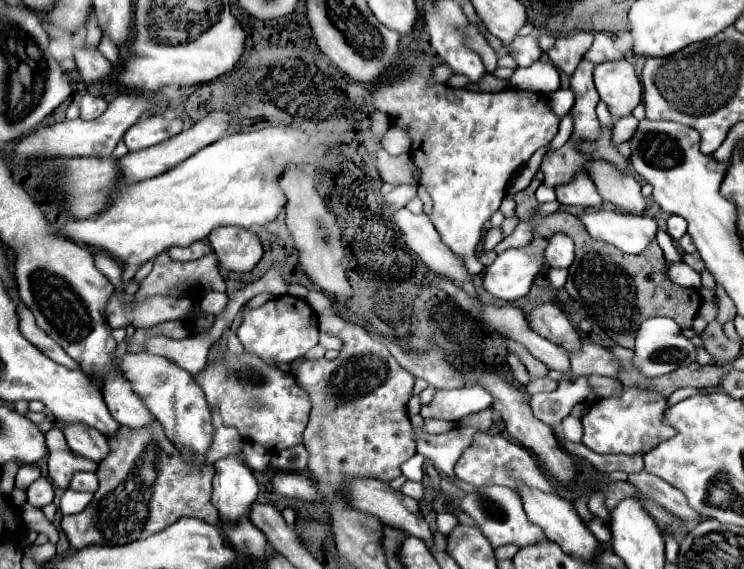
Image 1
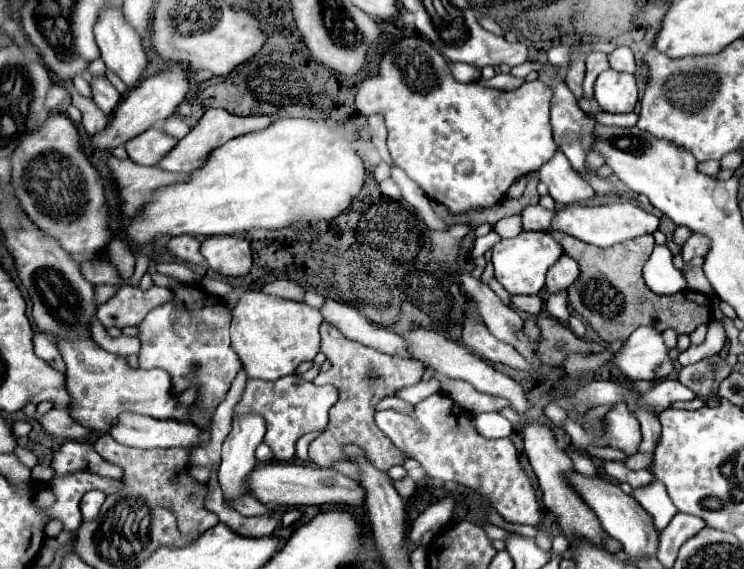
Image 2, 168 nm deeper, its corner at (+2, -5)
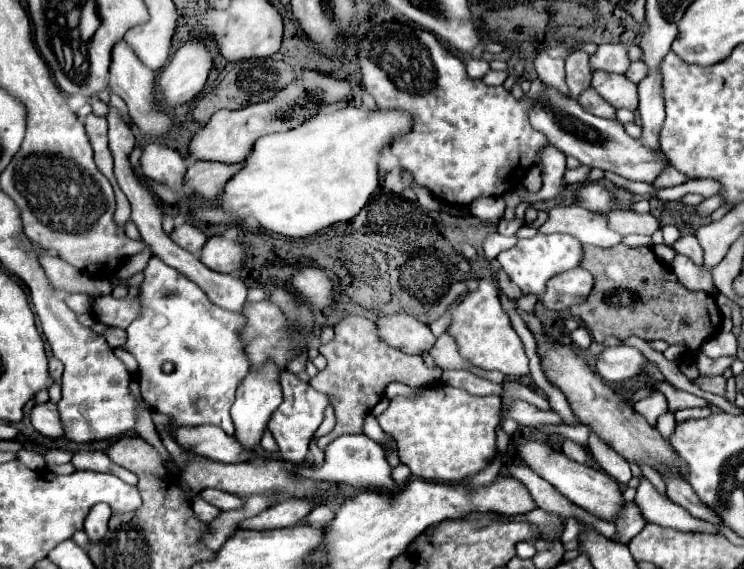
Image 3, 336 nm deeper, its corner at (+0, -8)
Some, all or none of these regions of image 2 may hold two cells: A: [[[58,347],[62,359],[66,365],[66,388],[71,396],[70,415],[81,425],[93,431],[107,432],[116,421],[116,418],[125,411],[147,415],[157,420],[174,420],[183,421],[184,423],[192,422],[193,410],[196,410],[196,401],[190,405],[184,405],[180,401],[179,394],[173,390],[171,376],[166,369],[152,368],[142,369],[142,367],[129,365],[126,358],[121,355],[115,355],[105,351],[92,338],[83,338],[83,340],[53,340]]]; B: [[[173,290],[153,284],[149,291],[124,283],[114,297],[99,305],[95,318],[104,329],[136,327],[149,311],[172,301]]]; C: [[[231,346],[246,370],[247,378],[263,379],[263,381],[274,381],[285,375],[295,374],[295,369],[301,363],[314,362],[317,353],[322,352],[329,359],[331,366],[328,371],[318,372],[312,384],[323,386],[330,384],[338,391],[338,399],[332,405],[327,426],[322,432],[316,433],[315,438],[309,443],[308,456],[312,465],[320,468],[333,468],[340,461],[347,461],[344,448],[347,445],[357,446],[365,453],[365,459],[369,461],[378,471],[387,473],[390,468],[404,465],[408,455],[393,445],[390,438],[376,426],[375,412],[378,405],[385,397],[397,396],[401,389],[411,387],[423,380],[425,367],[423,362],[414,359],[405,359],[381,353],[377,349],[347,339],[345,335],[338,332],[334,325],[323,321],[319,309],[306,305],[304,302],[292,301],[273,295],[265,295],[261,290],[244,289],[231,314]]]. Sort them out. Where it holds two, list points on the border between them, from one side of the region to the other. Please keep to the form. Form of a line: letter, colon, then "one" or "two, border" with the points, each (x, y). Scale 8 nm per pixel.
A: one
B: one
C: two, border (323, 321), (318, 330), (321, 351)

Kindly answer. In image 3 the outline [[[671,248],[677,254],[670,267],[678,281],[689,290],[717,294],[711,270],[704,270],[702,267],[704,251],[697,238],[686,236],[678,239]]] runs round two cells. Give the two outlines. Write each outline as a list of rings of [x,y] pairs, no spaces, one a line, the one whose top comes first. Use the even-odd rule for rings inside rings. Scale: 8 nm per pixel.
[[[686,236],[685,238],[678,239],[671,248],[676,253],[684,254],[685,257],[694,264],[697,264],[697,266],[702,265],[704,251],[702,245],[698,243],[697,238],[694,236]]]
[[[675,254],[670,267],[685,288],[706,292],[706,294],[717,294],[711,270],[704,270],[702,265],[697,266],[684,254]]]

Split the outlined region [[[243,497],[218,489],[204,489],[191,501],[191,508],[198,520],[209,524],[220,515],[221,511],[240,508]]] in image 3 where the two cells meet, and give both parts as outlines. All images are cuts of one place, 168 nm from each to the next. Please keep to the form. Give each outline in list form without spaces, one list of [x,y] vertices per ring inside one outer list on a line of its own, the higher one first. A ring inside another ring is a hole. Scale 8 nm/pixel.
[[[204,489],[200,492],[199,496],[216,506],[221,511],[234,510],[235,508],[240,508],[241,503],[243,503],[243,497],[236,496],[235,494],[230,494],[229,492],[224,492],[218,489]]]
[[[196,496],[193,501],[191,501],[191,508],[198,520],[209,524],[212,520],[220,515],[221,510],[212,506],[212,504],[205,502],[201,496]]]

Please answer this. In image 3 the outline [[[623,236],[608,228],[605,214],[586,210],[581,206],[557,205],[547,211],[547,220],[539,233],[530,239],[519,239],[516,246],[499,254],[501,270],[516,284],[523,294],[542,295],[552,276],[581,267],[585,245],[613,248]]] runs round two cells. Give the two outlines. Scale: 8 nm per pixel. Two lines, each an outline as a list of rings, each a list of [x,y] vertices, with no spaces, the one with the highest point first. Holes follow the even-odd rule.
[[[557,205],[547,211],[547,220],[539,233],[570,234],[583,245],[613,248],[622,241],[622,235],[608,228],[605,214],[586,210],[581,206]]]
[[[538,233],[530,239],[519,239],[516,246],[499,254],[497,260],[501,270],[516,284],[523,294],[542,295],[546,283],[552,276],[560,275],[567,270],[581,267],[585,255],[585,245],[570,234]]]

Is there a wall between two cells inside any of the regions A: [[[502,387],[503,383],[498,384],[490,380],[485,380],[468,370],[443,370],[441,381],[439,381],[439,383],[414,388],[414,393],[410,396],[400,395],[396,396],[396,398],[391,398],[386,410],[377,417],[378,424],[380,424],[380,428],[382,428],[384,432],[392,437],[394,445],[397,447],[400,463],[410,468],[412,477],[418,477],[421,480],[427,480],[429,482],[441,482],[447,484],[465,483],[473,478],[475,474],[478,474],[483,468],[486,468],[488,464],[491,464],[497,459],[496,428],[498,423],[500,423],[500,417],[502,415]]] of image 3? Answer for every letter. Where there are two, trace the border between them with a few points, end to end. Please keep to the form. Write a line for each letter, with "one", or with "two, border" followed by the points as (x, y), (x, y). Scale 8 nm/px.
A: two, border (440, 381), (461, 387), (473, 394), (500, 395)

